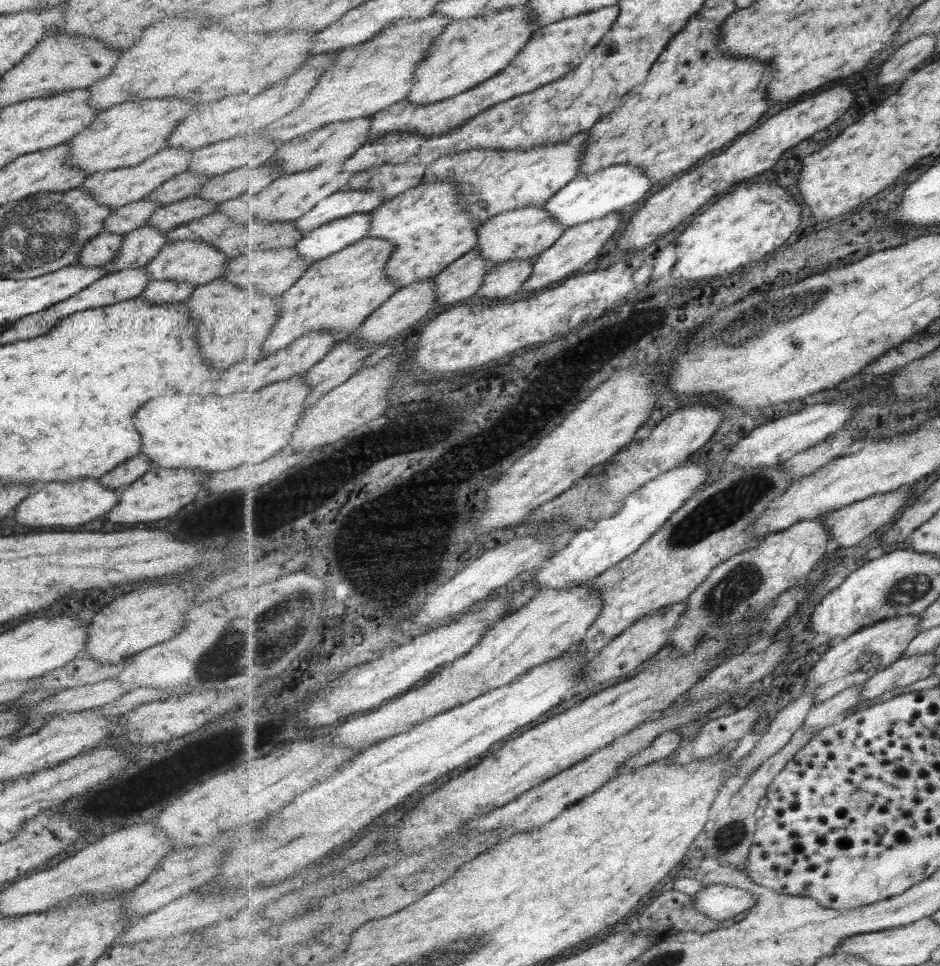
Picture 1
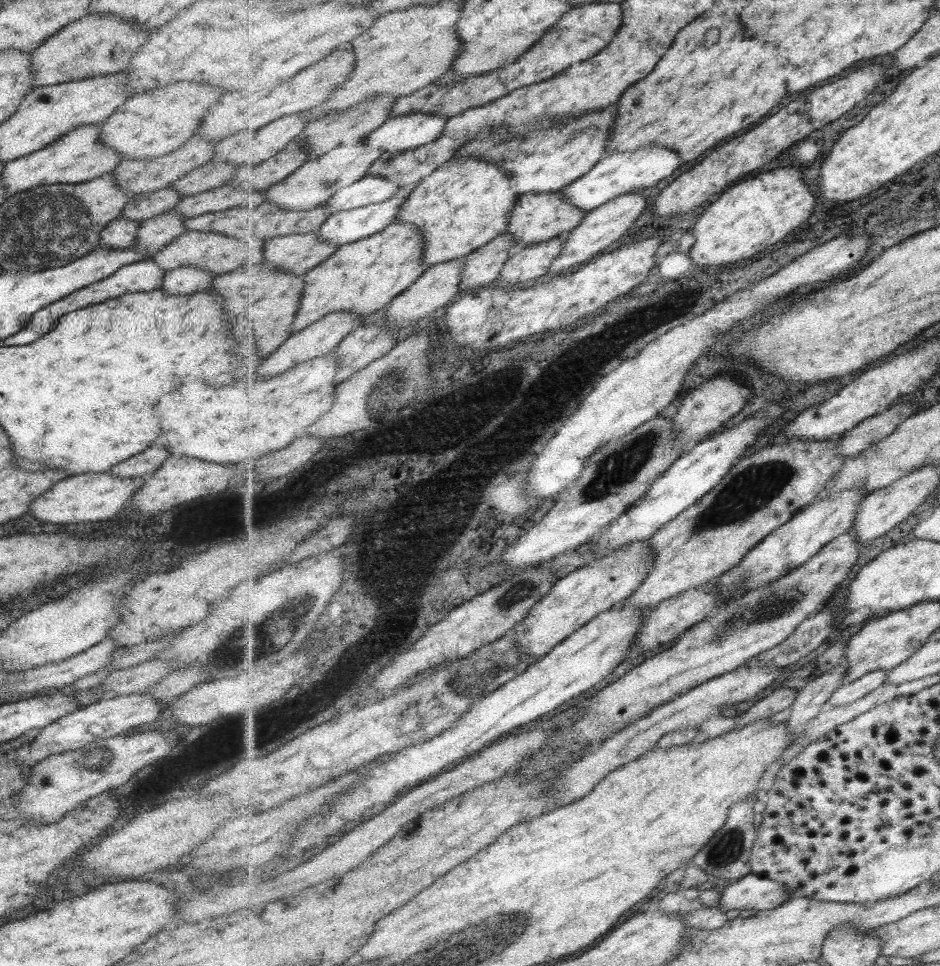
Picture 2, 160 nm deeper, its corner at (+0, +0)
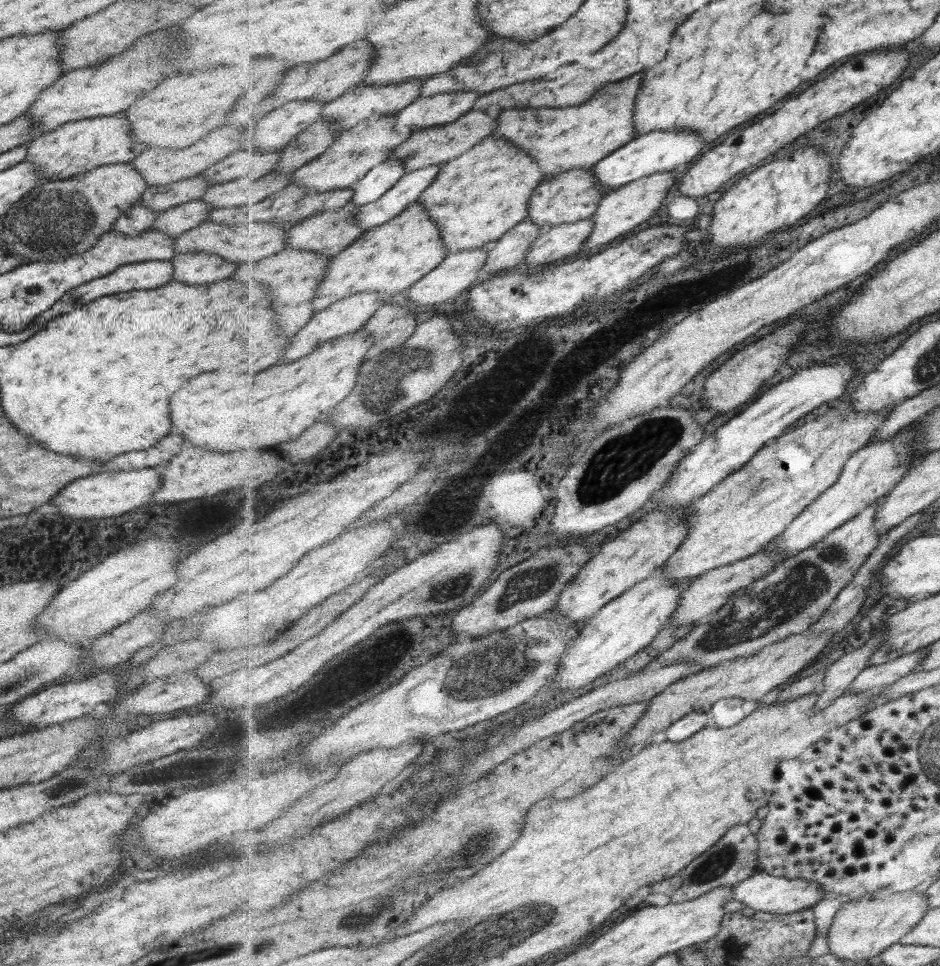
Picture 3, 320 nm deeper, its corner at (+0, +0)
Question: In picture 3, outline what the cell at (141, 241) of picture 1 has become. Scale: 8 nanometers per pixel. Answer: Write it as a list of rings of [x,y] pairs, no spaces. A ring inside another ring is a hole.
[[[199,201],[171,207],[167,210],[157,212],[150,229],[175,238],[205,221],[211,209],[204,202]]]

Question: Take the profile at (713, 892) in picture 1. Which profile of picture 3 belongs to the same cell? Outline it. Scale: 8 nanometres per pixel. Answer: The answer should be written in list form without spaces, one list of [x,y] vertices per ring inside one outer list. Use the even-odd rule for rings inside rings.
[[[768,872],[754,874],[734,886],[734,899],[744,902],[749,908],[761,912],[772,912],[780,915],[793,914],[800,910],[813,908],[817,902],[824,898],[824,892],[819,885],[805,879],[790,879]]]

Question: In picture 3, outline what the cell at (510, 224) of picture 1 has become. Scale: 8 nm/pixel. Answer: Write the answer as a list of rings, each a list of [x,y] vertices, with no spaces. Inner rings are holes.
[[[593,168],[571,169],[543,181],[534,190],[530,198],[530,214],[527,220],[536,222],[541,228],[587,220],[596,215],[604,195],[604,190],[598,185]]]

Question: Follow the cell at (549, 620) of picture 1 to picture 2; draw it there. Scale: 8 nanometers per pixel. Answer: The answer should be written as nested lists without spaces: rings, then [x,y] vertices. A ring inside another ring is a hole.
[[[648,541],[634,542],[596,561],[586,563],[555,582],[551,593],[531,610],[529,617],[515,627],[519,650],[528,657],[545,657],[577,630],[587,626],[601,613],[614,609],[631,597],[653,571],[653,554]]]

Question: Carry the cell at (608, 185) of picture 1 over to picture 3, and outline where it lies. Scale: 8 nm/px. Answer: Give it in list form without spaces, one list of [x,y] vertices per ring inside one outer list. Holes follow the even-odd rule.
[[[651,132],[645,136],[639,136],[634,141],[608,154],[601,162],[593,167],[596,172],[598,185],[607,194],[620,186],[629,185],[630,182],[638,181],[639,178],[655,173],[682,171],[687,162],[691,162],[695,156],[701,154],[705,142],[703,136],[695,132]]]

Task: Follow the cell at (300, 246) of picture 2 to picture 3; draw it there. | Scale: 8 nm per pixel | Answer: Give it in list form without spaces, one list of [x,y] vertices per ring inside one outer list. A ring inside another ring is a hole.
[[[357,204],[342,209],[326,210],[292,226],[288,231],[288,246],[333,257],[342,253],[362,236],[364,230],[354,221]]]

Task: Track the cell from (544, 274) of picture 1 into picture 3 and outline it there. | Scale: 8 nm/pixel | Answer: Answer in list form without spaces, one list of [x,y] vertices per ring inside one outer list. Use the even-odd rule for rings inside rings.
[[[671,171],[666,173],[655,173],[639,178],[638,181],[630,182],[629,185],[620,186],[604,195],[599,203],[599,209],[593,216],[595,221],[594,229],[591,236],[584,244],[585,250],[593,250],[599,246],[605,246],[609,242],[613,242],[615,238],[635,230],[639,224],[647,222],[663,204],[663,200],[667,198],[669,190],[675,186],[675,175],[681,174],[679,171]]]

